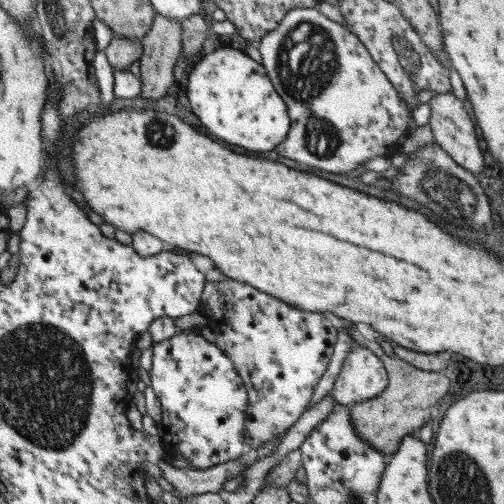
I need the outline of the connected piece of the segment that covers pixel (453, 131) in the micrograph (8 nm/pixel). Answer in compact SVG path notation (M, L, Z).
M451 92L435 93L428 101L429 128L431 128L434 144L437 144L443 152L446 152L456 165L469 172L481 172L483 169L483 156L477 146L476 136L473 130L473 122L469 118L463 102Z

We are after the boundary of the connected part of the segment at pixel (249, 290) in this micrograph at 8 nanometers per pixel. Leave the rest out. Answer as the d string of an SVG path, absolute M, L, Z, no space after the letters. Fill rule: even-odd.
M232 279L208 282L203 293L202 306L206 308L208 326L217 334L215 344L235 361L235 367L239 375L243 376L249 391L249 420L246 421L249 448L261 447L265 441L273 441L275 437L287 434L305 412L313 389L329 364L338 333L330 315L299 310L298 307L283 302L283 299Z

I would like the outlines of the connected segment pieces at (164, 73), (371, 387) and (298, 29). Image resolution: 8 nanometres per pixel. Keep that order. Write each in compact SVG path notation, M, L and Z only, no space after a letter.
M157 14L150 32L147 33L147 37L143 38L143 46L145 46L145 50L140 58L143 91L141 91L140 97L154 101L165 100L169 88L175 82L175 66L177 66L177 60L183 50L183 30L181 30L180 22L171 20L163 14Z
M353 345L341 363L330 392L335 403L351 406L376 397L387 383L386 370L377 355Z
M294 9L286 14L279 28L267 33L258 42L262 63L267 66L275 90L283 94L291 110L291 134L278 146L278 154L285 158L319 168L333 174L361 168L375 156L391 157L397 153L397 138L411 127L407 101L391 85L387 77L373 62L367 49L355 34L343 25L331 22L316 9Z

